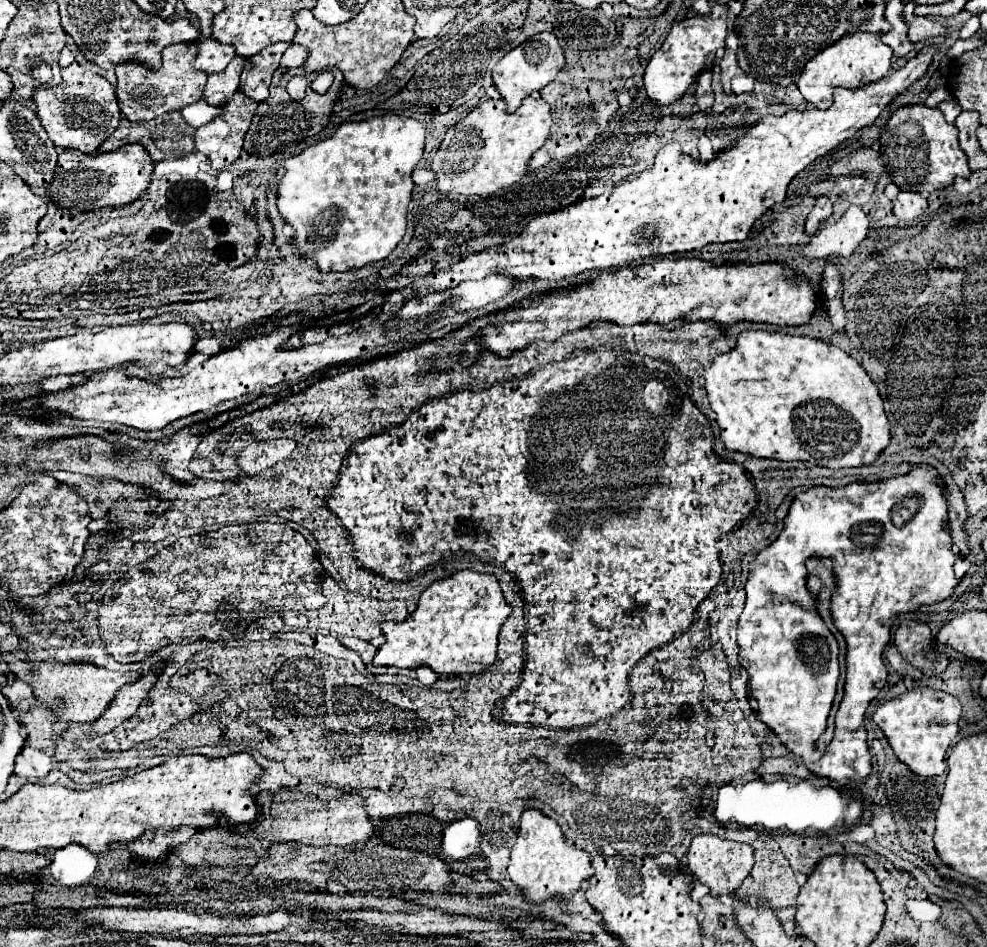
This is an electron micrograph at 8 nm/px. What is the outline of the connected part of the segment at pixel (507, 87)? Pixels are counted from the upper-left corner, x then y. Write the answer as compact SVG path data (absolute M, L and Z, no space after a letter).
M539 32L533 38L519 44L509 54L505 54L493 68L493 84L507 102L507 112L515 112L529 94L539 92L551 80L555 80L557 72L563 66L565 66L565 54L553 32Z

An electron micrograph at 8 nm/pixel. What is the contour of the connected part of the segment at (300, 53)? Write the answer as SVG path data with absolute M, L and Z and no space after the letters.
M291 44L291 46L285 50L283 58L281 58L281 68L297 68L297 66L301 66L303 58L307 58L307 50L305 50L303 46Z

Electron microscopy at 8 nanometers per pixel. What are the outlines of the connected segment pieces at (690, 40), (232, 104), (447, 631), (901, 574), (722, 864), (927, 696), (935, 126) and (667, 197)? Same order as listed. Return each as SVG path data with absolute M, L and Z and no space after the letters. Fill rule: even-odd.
M715 4L711 8L711 14L707 16L695 16L685 18L677 22L667 40L667 50L657 50L647 68L645 68L645 90L647 96L659 104L671 104L677 98L681 98L687 88L699 78L699 74L711 66L717 60L717 54L725 48L725 36L727 36L727 6Z
M237 92L225 106L223 106L223 116L211 120L209 124L197 128L195 132L195 146L199 152L203 152L209 160L211 160L211 166L215 170L225 170L231 162L235 162L241 154L241 146L243 146L243 136L251 124L251 116L253 116L253 110L255 110L257 102L243 96L241 92Z
M459 570L443 580L435 580L421 594L415 612L403 622L383 622L385 644L373 658L375 666L417 668L429 666L441 676L479 674L497 658L499 632L511 616L511 606L505 602L499 580L491 574Z
M919 464L915 466L909 474L903 474L903 476L895 476L895 478L889 478L889 480L881 480L881 482L873 482L873 484L867 484L867 482L853 482L853 484L847 484L843 488L829 488L829 486L811 486L809 490L801 492L795 496L793 504L791 504L791 514L787 514L787 518L783 520L783 530L781 534L777 536L777 540L773 544L769 544L765 550L761 550L755 560L749 564L749 578L747 578L747 584L745 584L745 590L747 590L747 600L745 600L745 608L739 616L739 662L743 662L743 668L747 668L749 672L749 686L751 686L751 692L749 696L753 696L757 700L757 716L781 738L781 742L797 756L803 758L805 766L817 774L817 776L825 776L825 778L831 778L831 780L837 780L841 786L845 786L847 782L865 782L867 774L871 772L871 754L869 754L869 746L867 746L867 730L865 730L865 724L863 724L863 718L865 718L865 712L867 712L867 706L869 702L879 694L881 686L885 684L887 680L887 668L883 664L883 650L885 650L885 644L889 642L889 626L891 626L891 620L901 614L901 612L913 612L917 610L921 604L935 604L943 598L949 598L957 586L957 578L955 578L955 572L953 572L953 564L955 560L959 558L951 548L953 548L953 540L951 540L951 534L949 534L949 516L947 516L947 494L943 490L943 486L939 484L941 478L939 478L939 472L927 464ZM911 496L919 496L923 502L919 506L919 510L911 516L911 520L903 522L903 524L895 524L893 522L893 514L897 510L897 506L903 502L903 498L911 498ZM809 556L829 556L833 558L833 572L837 574L837 590L833 594L833 602L831 602L831 612L833 612L833 620L839 628L839 632L845 636L845 642L847 642L847 682L845 682L845 696L839 704L839 710L835 714L835 736L831 740L831 744L825 748L823 754L815 752L815 740L825 732L825 722L827 722L827 716L829 716L829 710L831 710L831 704L833 704L833 698L835 698L835 688L837 688L837 680L839 680L839 666L837 666L837 640L835 636L829 632L829 628L825 626L819 610L817 610L817 600L813 598L813 594L807 590L807 570L805 570L805 560Z
M697 834L687 852L687 866L699 882L703 882L711 888L711 894L715 894L715 896L731 894L733 890L739 890L743 878L753 868L753 846L743 844L743 842L723 840L715 834Z
M915 686L913 690L907 690L897 698L879 704L877 712L873 714L875 724L887 736L897 758L919 776L937 776L945 772L947 750L959 732L959 718L959 700L943 690L933 690L929 686Z
M925 104L899 106L891 114L879 140L881 160L885 162L891 180L901 190L929 194L933 190L949 186L955 176L969 178L971 174L967 166L967 156L957 142L957 128L953 124L947 124L937 108L929 108Z
M925 48L913 56L903 68L883 76L877 82L865 84L857 90L847 90L847 88L835 88L833 92L833 104L827 110L817 110L817 108L807 108L803 112L789 108L783 116L763 116L757 124L749 126L743 136L739 136L731 148L725 148L715 154L713 160L701 162L695 160L693 156L685 154L679 158L679 148L675 144L665 146L659 150L655 156L655 162L651 168L631 174L625 180L617 182L613 190L579 200L563 210L543 214L533 218L519 236L509 240L507 244L487 248L477 254L469 254L465 260L445 268L437 270L437 290L445 290L451 286L457 286L461 280L479 280L489 276L491 272L507 272L519 280L527 278L543 278L543 280L563 280L569 276L579 276L591 270L607 270L615 268L619 264L629 264L637 262L649 256L667 256L667 254L677 254L677 252L689 252L689 250L699 250L711 242L735 242L735 240L745 240L753 222L773 204L783 202L787 194L789 182L795 178L797 172L801 172L805 166L809 166L813 160L819 156L825 156L833 148L837 148L841 142L851 138L857 130L863 126L871 126L877 116L885 110L885 106L895 100L899 94L903 94L911 84L921 80L937 50L927 50Z

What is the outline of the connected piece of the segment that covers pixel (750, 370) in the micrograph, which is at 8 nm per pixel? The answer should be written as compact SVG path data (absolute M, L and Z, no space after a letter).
M743 330L737 338L737 344L733 350L725 354L717 354L711 364L705 368L705 388L707 388L707 398L711 404L711 410L717 414L717 424L721 428L721 440L725 442L727 450L733 452L745 452L757 458L775 458L775 460L807 460L817 466L827 466L827 468L843 468L843 466L863 466L863 464L873 464L875 458L887 448L889 444L889 422L887 414L883 410L883 398L879 396L877 386L871 382L867 372L859 362L855 362L853 356L843 352L841 348L817 340L817 338L807 338L807 336L789 336L789 334L779 334L779 332L767 332L767 330Z

